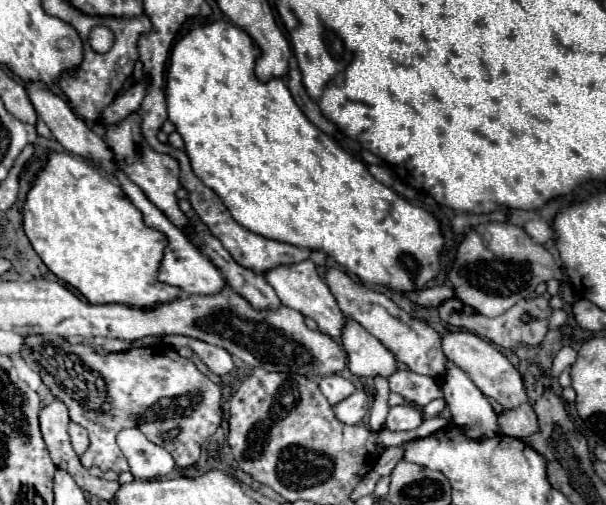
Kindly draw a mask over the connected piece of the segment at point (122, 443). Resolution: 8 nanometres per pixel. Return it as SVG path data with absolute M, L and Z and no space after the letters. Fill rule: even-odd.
M137 427L118 433L118 447L122 449L130 465L130 473L136 479L158 479L174 469L172 455L162 445L150 443Z

